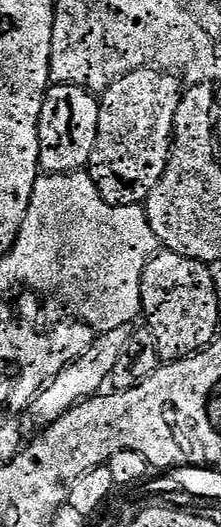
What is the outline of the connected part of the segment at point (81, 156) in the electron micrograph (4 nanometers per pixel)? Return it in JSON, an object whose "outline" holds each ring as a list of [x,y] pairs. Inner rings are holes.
{"outline":[[[54,83],[46,92],[40,113],[40,167],[43,172],[59,175],[64,171],[89,168],[93,147],[97,145],[101,109],[99,96],[76,83]]]}

